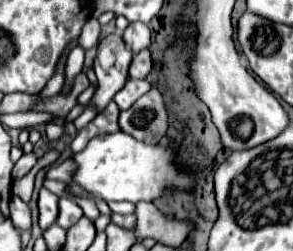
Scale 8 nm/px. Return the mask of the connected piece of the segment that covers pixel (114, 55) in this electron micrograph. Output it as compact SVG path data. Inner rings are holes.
M108 35L98 43L98 53L94 59L94 73L98 77L98 89L88 105L76 105L66 121L74 121L78 115L84 113L84 109L92 107L96 113L102 113L106 105L112 101L112 97L124 87L128 81L128 67L132 63L134 53L126 47L122 37Z

